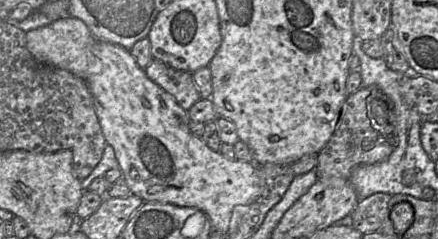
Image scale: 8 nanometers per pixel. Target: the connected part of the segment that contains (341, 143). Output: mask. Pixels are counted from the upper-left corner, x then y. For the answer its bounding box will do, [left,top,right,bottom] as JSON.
[315,86,398,180]

